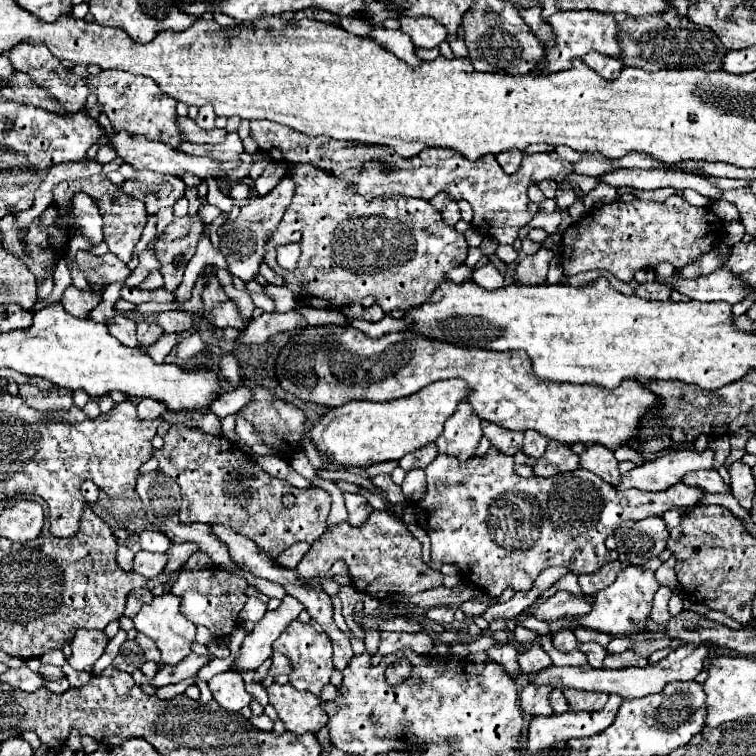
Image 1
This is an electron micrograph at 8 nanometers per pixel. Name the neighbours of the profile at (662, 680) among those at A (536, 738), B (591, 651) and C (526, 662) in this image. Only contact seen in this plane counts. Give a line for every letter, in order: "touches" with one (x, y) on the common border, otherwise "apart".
A: touches (618, 695)
B: touches (594, 667)
C: touches (542, 670)

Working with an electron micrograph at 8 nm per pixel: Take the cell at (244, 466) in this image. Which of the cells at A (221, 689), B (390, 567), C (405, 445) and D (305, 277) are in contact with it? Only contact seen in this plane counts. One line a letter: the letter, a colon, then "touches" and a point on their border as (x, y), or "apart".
A: apart
B: touches (319, 537)
C: apart
D: apart

